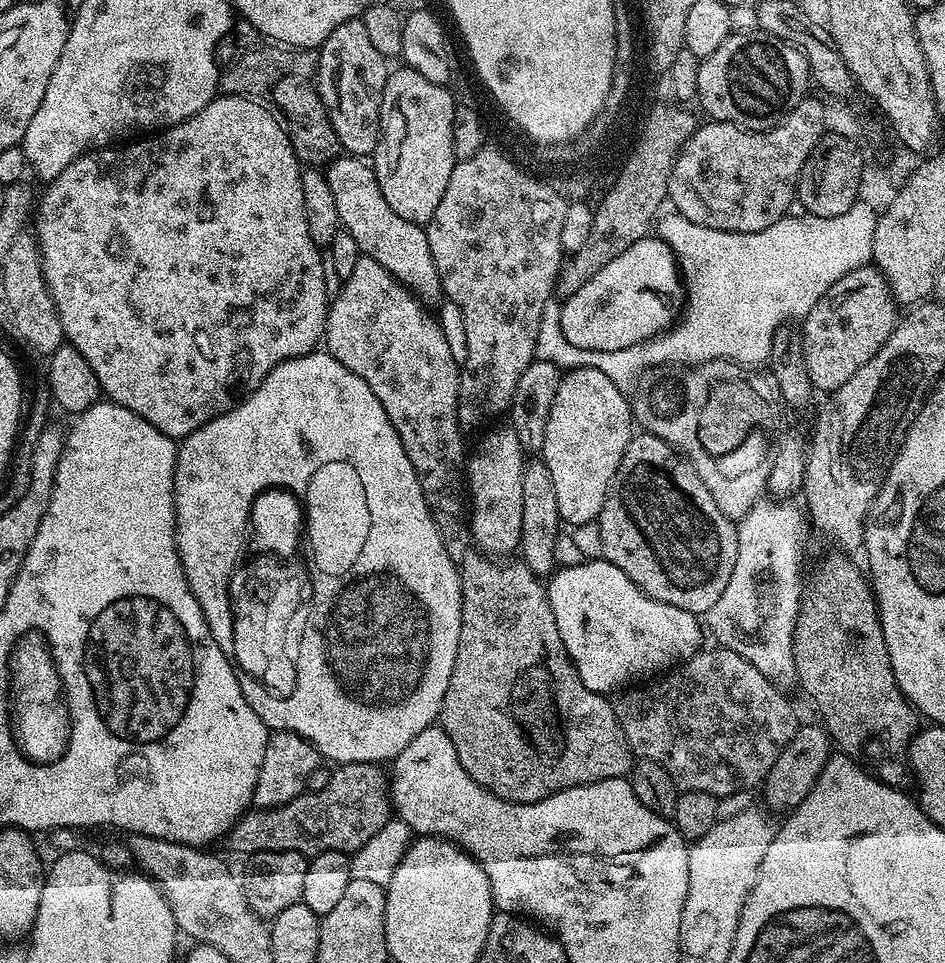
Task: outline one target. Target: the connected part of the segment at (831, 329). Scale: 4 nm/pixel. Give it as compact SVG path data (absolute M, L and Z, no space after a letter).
M871 263L864 264L861 268L850 270L840 278L818 299L812 309L802 320L802 335L804 338L804 353L806 354L806 374L810 374L810 382L817 393L831 394L846 386L878 350L890 338L898 323L898 305L892 297L892 287L880 273L880 269Z

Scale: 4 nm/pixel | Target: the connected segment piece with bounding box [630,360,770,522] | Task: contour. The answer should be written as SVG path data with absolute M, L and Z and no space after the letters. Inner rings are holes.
M707 360L704 364L691 366L661 366L645 371L635 385L636 393L631 393L630 396L635 423L643 431L662 438L677 452L683 454L694 466L698 478L702 478L702 482L706 482L706 490L710 490L714 502L718 502L718 510L722 510L722 514L726 514L734 522L741 521L744 515L765 495L770 474L766 474L766 470L760 470L760 468L758 470L746 468L746 472L744 470L728 470L728 468L720 470L720 466L724 466L724 464L720 464L722 458L716 464L718 470L714 470L714 460L708 456L710 450L706 450L706 444L702 444L702 442L708 442L708 440L704 440L704 434L702 434L704 420L698 420L698 418L702 418L702 414L696 414L696 412L698 412L699 406L704 404L708 386L712 386L714 380L718 380L718 378L734 376L740 367L741 365L733 364L730 360ZM676 374L688 374L688 378L684 382L686 398L682 401L682 410L680 410L680 404L666 404L666 390L676 390ZM648 404L652 407L655 416L648 413ZM666 408L668 408L668 412L674 412L672 408L676 408L678 414L682 412L682 416L678 416L678 420L676 420L674 414L666 414Z

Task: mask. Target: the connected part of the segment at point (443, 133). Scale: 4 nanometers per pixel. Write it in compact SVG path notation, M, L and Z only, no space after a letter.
M407 66L389 71L386 90L382 94L380 137L370 163L376 170L376 181L386 198L390 210L406 222L427 225L438 210L442 194L446 194L446 182L456 165L454 154L454 110L458 100L448 93L442 84L422 78Z

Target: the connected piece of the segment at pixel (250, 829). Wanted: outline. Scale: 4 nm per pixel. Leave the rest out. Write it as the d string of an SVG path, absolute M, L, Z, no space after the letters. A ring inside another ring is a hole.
M342 764L322 790L307 790L277 808L249 810L226 833L232 852L301 852L311 858L323 852L357 852L386 826L393 815L390 776L380 764Z

